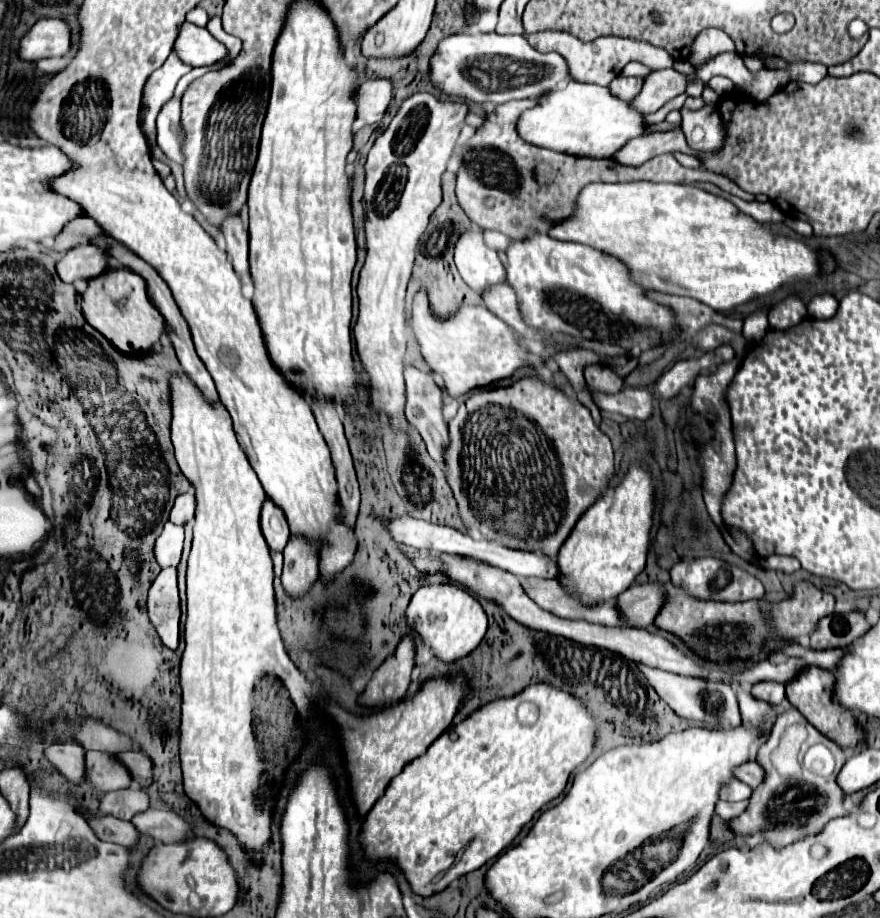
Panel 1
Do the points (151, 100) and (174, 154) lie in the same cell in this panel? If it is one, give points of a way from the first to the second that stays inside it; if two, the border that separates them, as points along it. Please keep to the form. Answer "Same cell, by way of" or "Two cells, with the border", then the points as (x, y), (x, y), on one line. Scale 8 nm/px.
Two cells, with the border (157, 144), (156, 118), (158, 117), (158, 112), (160, 112), (160, 108), (165, 104), (165, 101), (168, 101), (171, 97), (173, 97)

